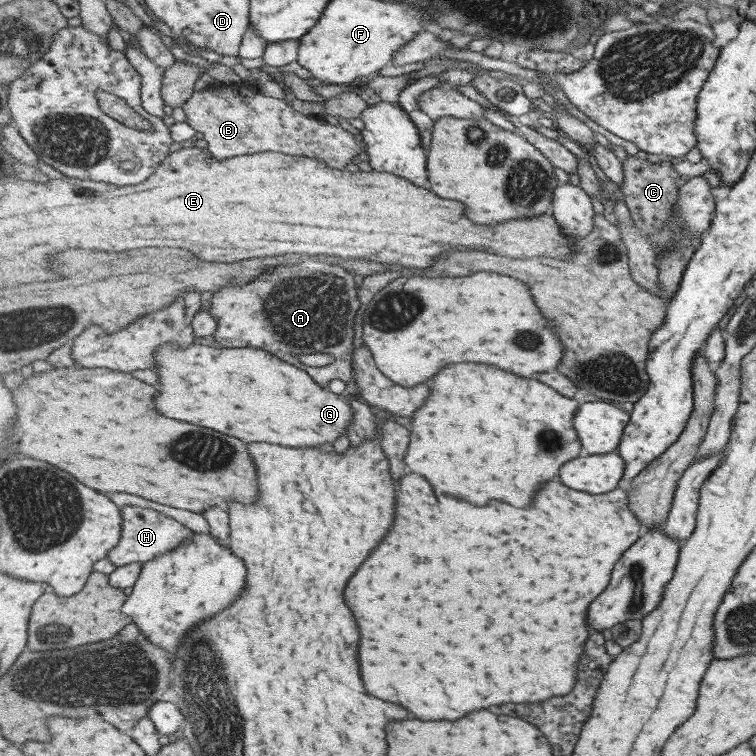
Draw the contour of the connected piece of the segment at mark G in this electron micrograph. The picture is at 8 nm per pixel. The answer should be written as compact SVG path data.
M163 344L159 348L159 374L161 374L161 388L159 388L159 410L163 410L163 414L167 414L169 418L179 418L183 422L191 422L197 426L207 426L213 430L223 430L223 434L235 434L235 438L243 438L245 442L269 442L269 444L281 444L281 446L293 446L293 448L313 448L313 446L321 446L321 444L329 444L339 440L343 434L349 435L349 429L353 422L353 405L347 399L347 392L341 394L333 394L329 390L325 390L323 386L319 386L311 375L301 369L301 366L293 366L290 362L285 362L265 350L259 348L213 348L207 345L191 344L187 346L187 350L179 350L177 344Z

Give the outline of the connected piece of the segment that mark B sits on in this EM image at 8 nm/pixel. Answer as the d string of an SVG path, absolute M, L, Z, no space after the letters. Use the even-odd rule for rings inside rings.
M245 82L225 84L211 84L208 88L199 88L198 92L182 106L188 117L188 123L205 136L209 144L211 154L215 158L235 158L243 154L257 154L257 152L283 152L293 156L307 156L317 158L331 168L343 170L360 152L359 138L345 130L343 126L329 124L323 118L307 114L301 114L295 110L295 106L289 104L289 99L279 100L261 92L260 84L248 84Z

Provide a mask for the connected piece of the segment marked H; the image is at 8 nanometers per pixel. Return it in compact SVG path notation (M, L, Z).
M125 506L123 512L123 532L119 544L111 550L108 555L109 561L119 568L133 564L134 562L151 562L153 558L163 556L179 546L183 546L193 534L187 525L179 522L179 519L165 516L163 512L158 512L150 508L141 508L141 506Z

